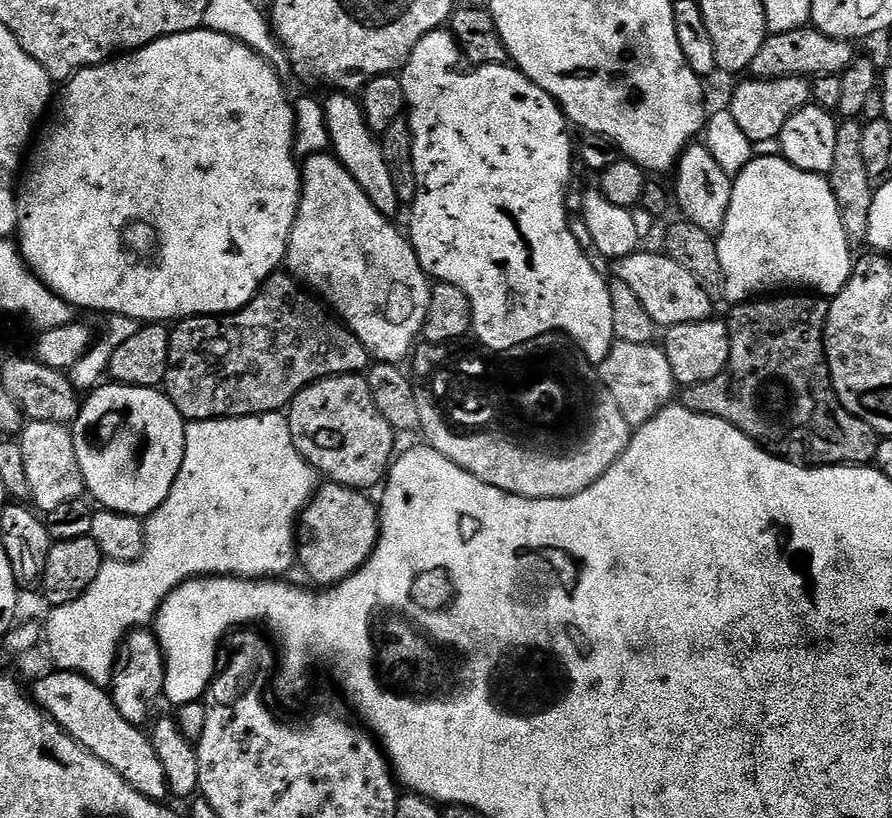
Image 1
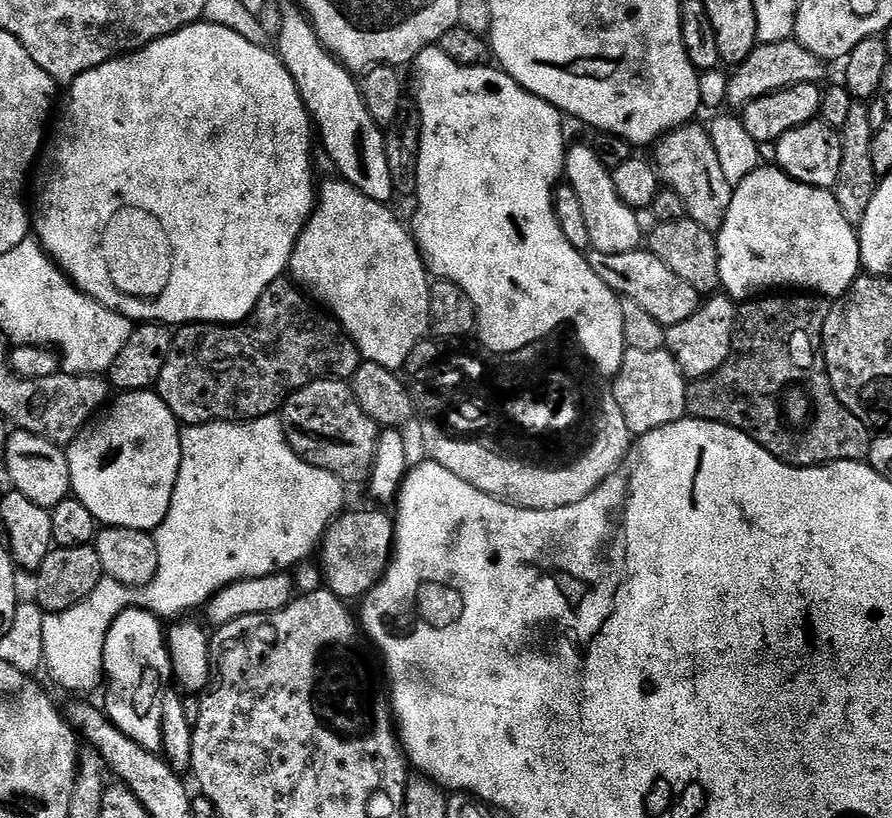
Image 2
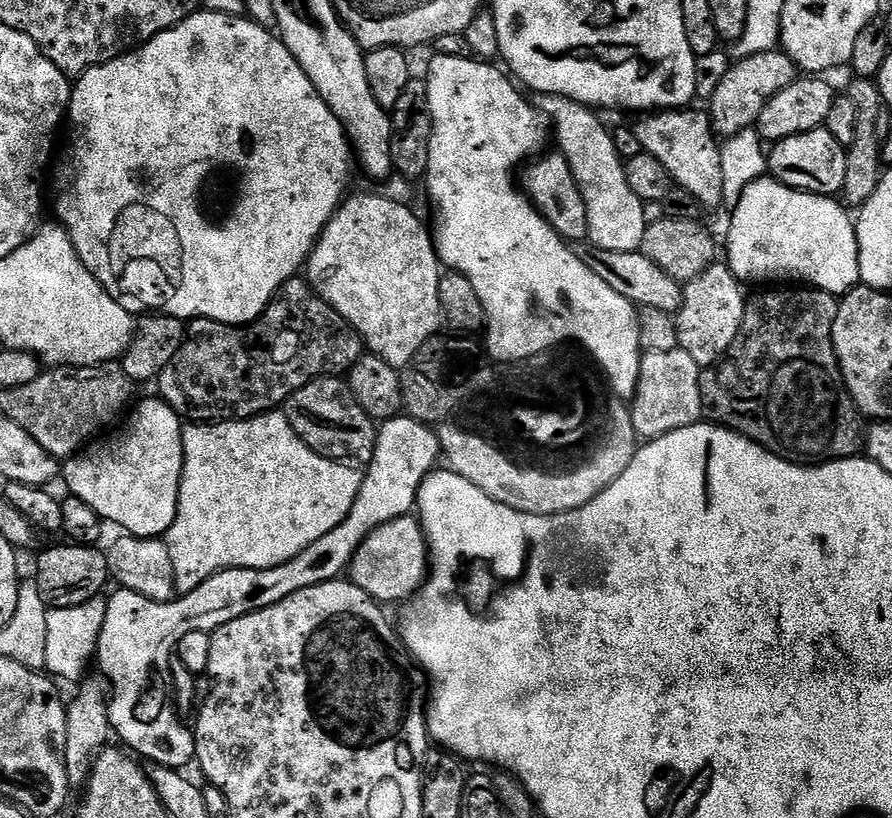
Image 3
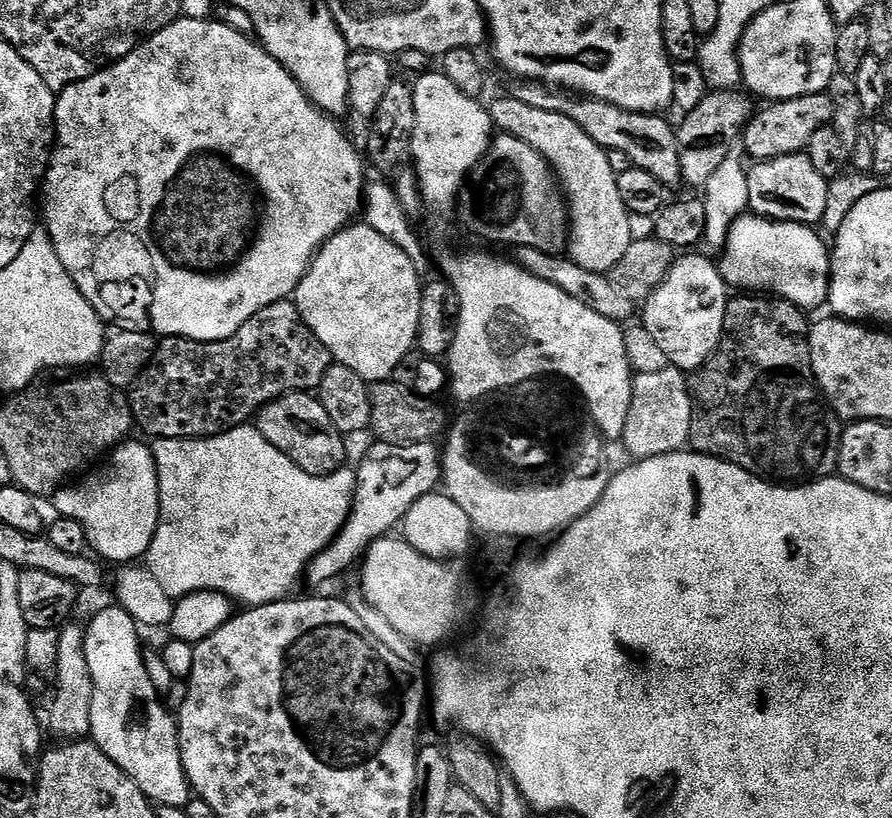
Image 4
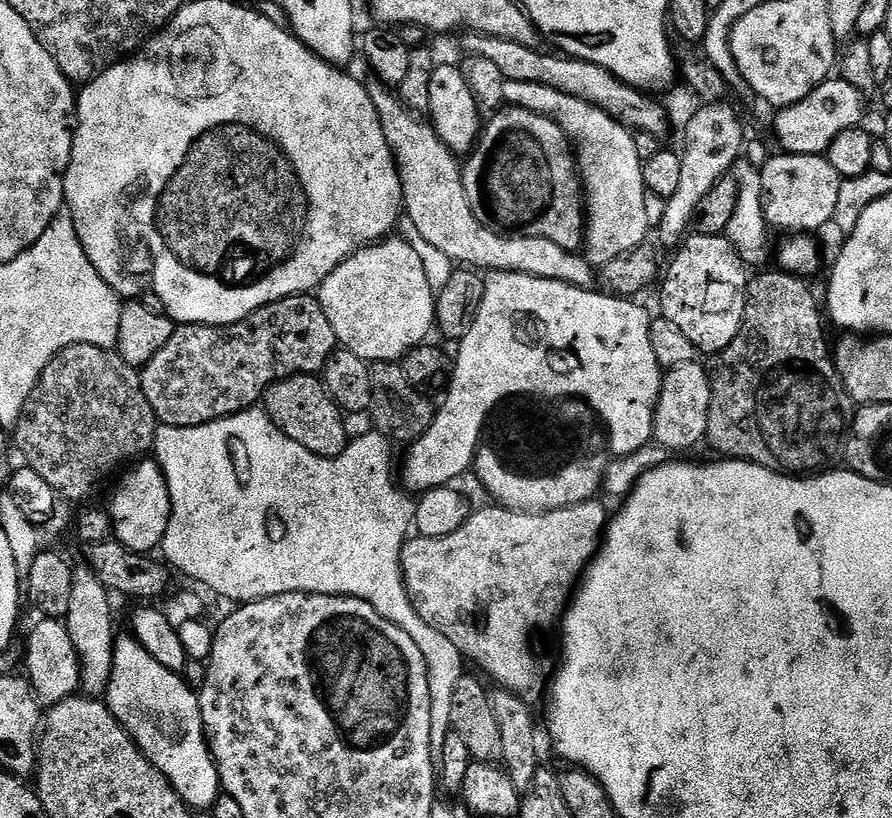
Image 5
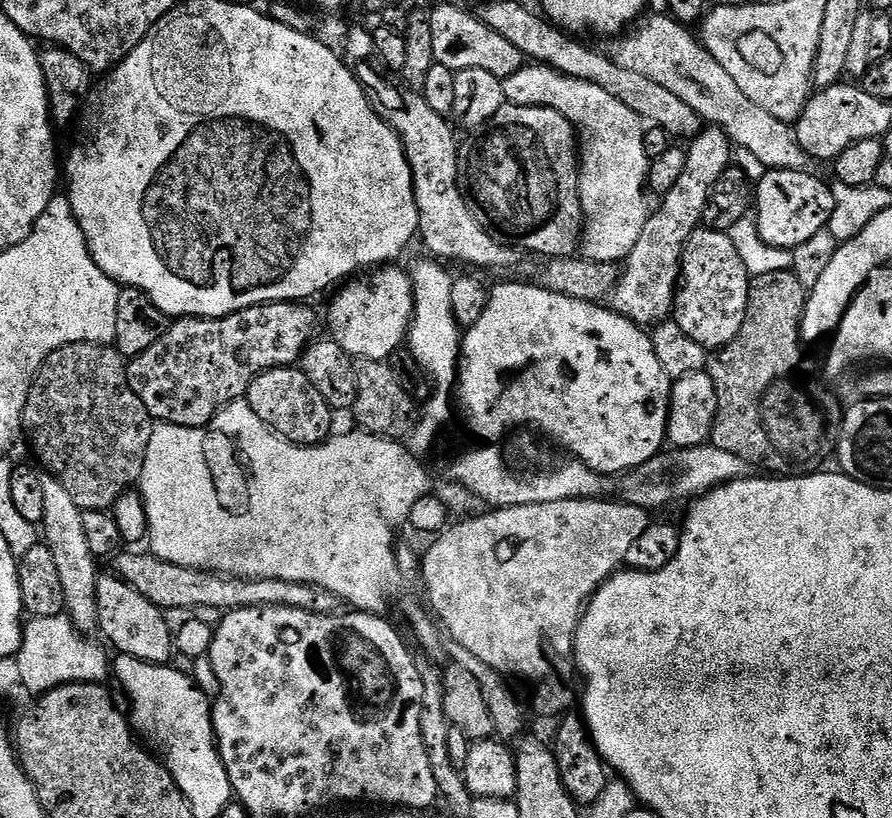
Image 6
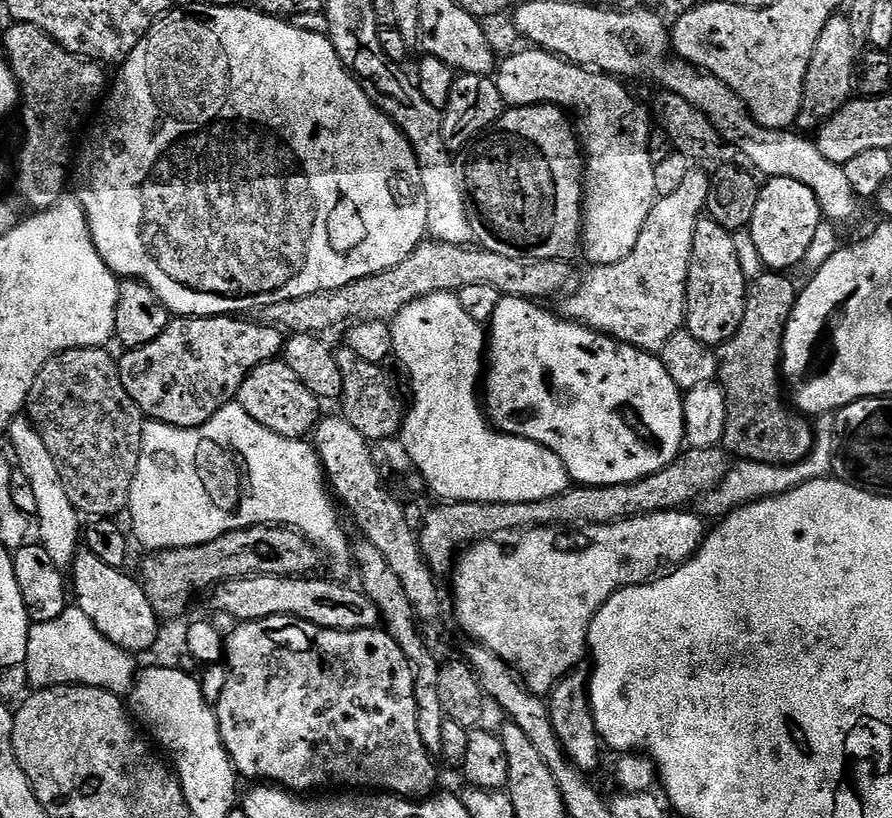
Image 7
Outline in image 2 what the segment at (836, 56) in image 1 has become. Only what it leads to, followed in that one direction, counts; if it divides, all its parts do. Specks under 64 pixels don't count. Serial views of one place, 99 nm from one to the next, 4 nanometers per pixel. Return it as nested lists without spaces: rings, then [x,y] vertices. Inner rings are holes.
[[[795,38],[782,42],[770,42],[769,44],[757,43],[756,49],[750,54],[750,58],[746,58],[746,62],[735,65],[733,72],[736,73],[728,80],[728,100],[736,107],[733,109],[742,110],[750,102],[762,98],[768,92],[777,92],[783,88],[798,86],[799,84],[820,84],[823,81],[824,68],[826,68],[826,61],[810,54],[810,50],[806,50],[806,46],[799,44]]]

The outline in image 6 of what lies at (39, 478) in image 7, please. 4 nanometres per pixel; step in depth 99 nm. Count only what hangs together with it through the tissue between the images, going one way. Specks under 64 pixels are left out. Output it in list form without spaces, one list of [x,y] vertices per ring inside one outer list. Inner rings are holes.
[[[41,475],[43,491],[44,514],[40,523],[40,530],[44,544],[52,552],[56,571],[62,585],[62,594],[65,600],[65,613],[71,618],[72,624],[82,634],[94,630],[97,627],[97,602],[96,586],[98,570],[96,570],[97,559],[90,554],[90,546],[87,545],[86,534],[83,533],[82,511],[78,502],[70,498],[70,493],[62,482],[54,477]]]

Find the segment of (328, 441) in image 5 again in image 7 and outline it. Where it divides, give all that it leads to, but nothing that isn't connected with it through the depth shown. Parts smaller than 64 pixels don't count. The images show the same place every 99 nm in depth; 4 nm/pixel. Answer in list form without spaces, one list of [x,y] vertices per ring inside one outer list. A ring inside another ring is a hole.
[[[282,360],[258,365],[243,380],[236,402],[259,425],[266,426],[268,430],[272,430],[280,437],[291,440],[307,437],[318,425],[322,416],[321,401],[310,388],[302,384],[300,378]]]

